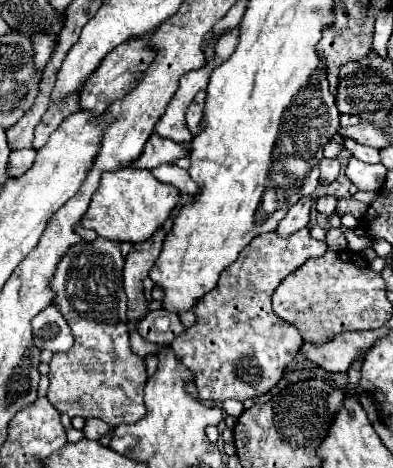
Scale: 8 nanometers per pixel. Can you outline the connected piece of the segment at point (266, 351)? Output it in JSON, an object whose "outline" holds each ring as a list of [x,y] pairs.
{"outline":[[[308,226],[290,234],[290,238],[278,238],[276,230],[260,234],[238,254],[236,262],[220,274],[218,284],[194,304],[192,312],[196,314],[196,324],[175,338],[171,348],[196,376],[196,388],[202,400],[222,402],[226,398],[256,398],[268,392],[282,378],[286,366],[302,348],[302,336],[294,326],[276,316],[272,310],[272,294],[288,274],[298,270],[306,260],[322,256],[326,250],[326,242],[312,238]]]}

